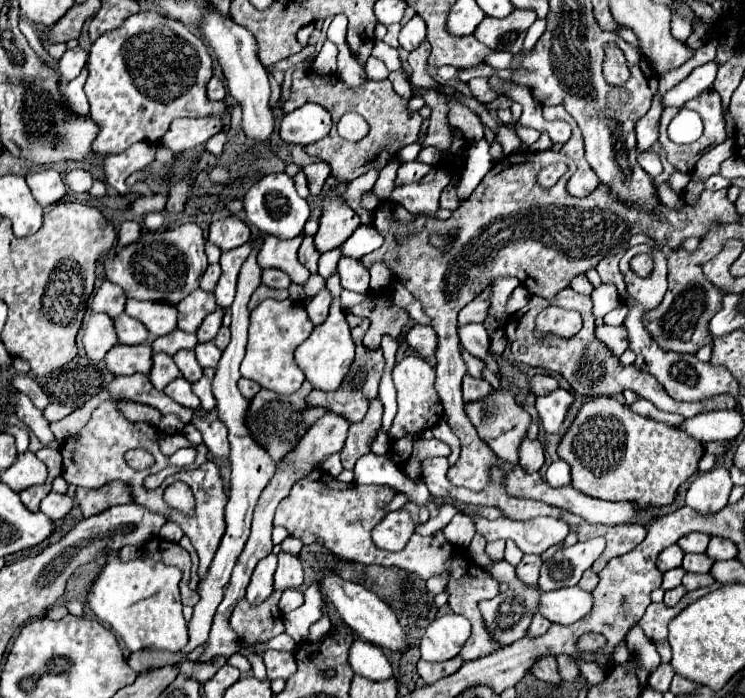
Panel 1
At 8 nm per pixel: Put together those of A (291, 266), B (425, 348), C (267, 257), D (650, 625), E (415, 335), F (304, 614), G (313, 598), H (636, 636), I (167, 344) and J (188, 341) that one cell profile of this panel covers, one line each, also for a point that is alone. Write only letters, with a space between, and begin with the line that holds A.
A C
B E
D
F G
H
I J

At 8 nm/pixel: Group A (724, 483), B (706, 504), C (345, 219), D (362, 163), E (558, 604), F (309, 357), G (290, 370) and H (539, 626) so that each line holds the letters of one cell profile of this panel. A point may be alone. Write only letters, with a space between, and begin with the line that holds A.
A B
C
D
E
F
G
H

